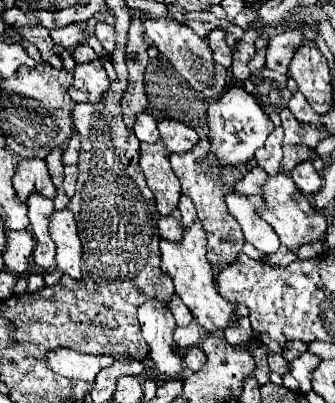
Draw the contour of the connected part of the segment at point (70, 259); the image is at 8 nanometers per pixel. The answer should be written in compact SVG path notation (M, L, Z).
M69 209L53 211L49 219L49 233L57 247L57 269L71 275L73 279L81 279L81 241Z

